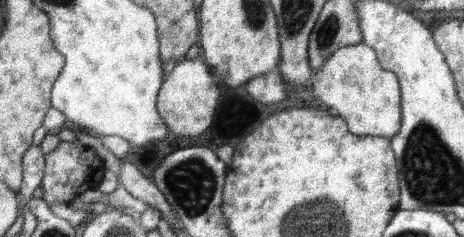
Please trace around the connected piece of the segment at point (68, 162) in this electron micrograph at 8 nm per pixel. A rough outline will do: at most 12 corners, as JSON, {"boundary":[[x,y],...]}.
{"boundary":[[79,140],[45,154],[43,199],[98,188],[104,163]]}

